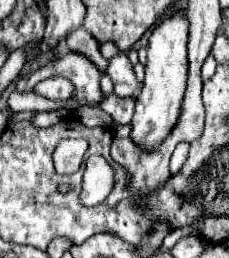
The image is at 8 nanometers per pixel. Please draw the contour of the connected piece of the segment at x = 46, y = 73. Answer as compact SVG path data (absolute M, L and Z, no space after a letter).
M68 53L62 59L58 59L56 63L50 63L48 67L38 69L32 75L20 77L16 83L16 89L20 93L28 93L34 89L32 85L36 85L38 81L52 77L52 75L62 75L74 85L72 99L78 105L96 107L104 99L104 95L100 91L100 71L80 53Z

